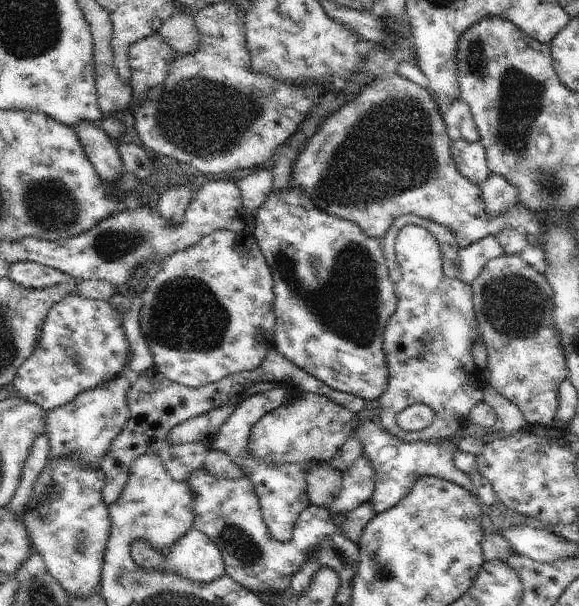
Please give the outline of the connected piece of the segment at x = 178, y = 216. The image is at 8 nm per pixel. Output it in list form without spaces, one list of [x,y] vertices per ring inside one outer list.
[[[185,184],[171,185],[164,193],[160,194],[159,202],[155,206],[160,217],[164,217],[168,225],[180,225],[194,192],[195,189]]]

